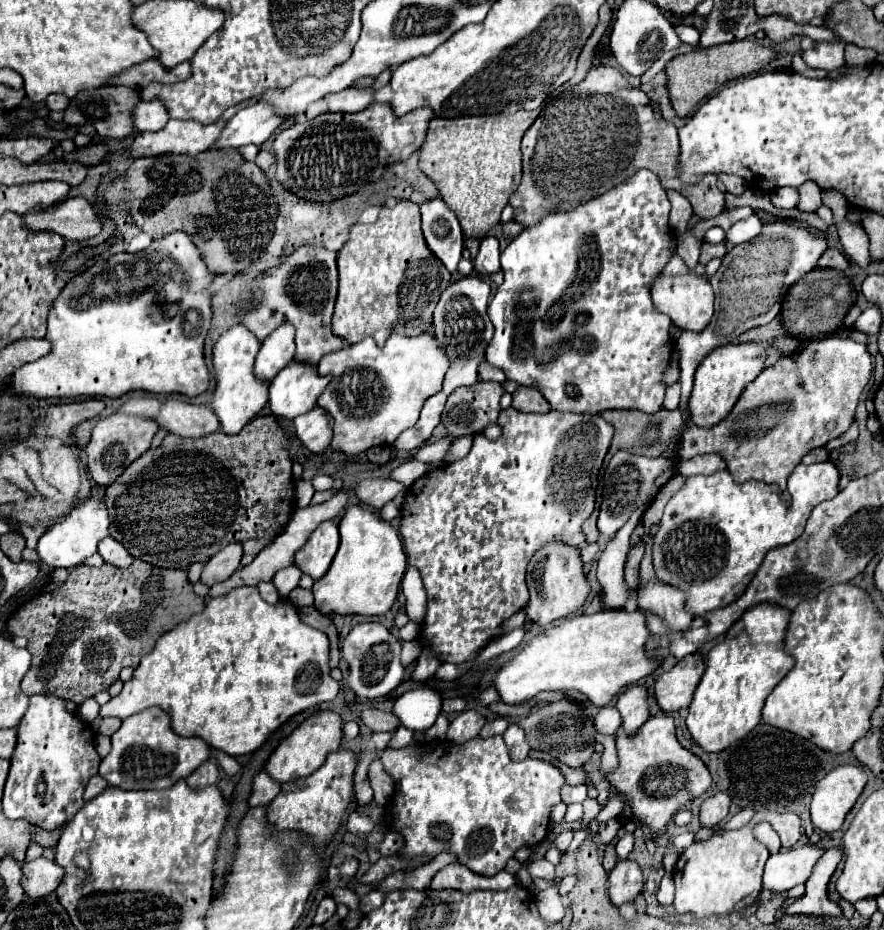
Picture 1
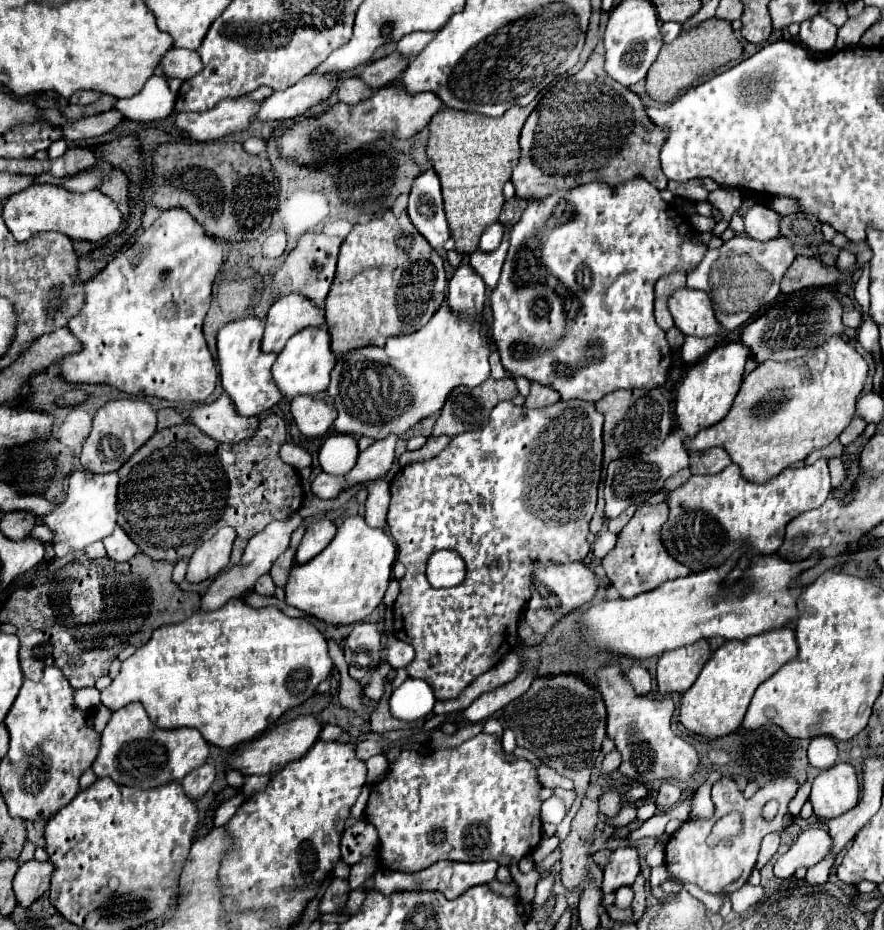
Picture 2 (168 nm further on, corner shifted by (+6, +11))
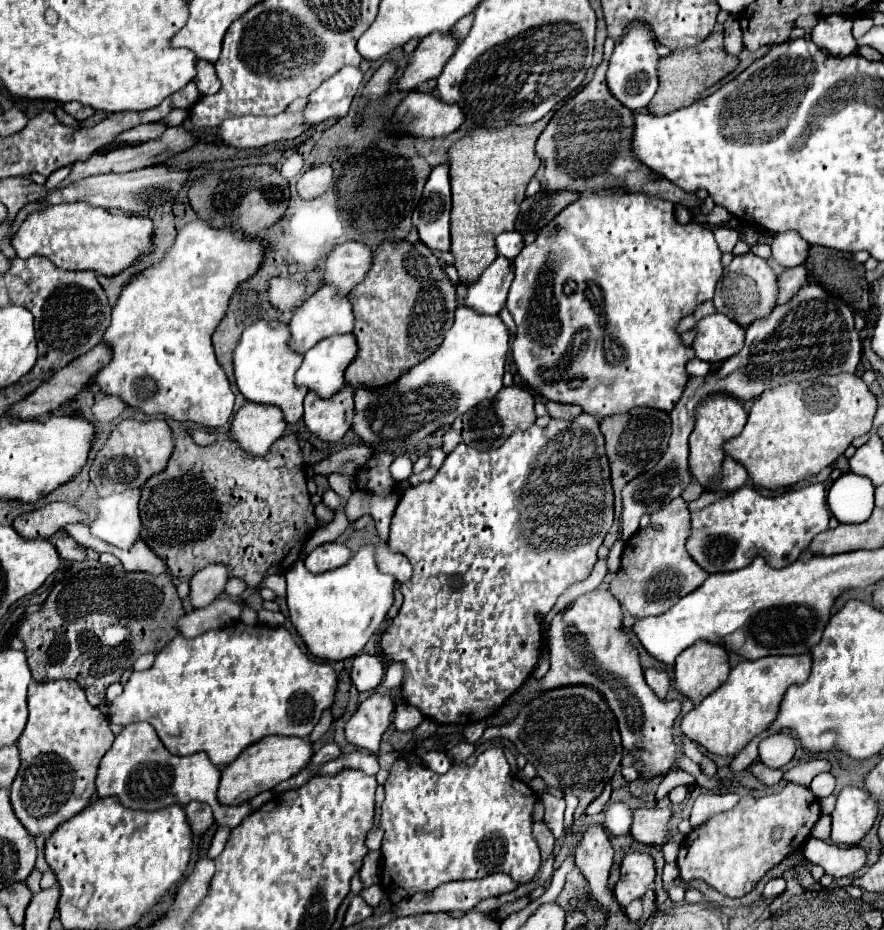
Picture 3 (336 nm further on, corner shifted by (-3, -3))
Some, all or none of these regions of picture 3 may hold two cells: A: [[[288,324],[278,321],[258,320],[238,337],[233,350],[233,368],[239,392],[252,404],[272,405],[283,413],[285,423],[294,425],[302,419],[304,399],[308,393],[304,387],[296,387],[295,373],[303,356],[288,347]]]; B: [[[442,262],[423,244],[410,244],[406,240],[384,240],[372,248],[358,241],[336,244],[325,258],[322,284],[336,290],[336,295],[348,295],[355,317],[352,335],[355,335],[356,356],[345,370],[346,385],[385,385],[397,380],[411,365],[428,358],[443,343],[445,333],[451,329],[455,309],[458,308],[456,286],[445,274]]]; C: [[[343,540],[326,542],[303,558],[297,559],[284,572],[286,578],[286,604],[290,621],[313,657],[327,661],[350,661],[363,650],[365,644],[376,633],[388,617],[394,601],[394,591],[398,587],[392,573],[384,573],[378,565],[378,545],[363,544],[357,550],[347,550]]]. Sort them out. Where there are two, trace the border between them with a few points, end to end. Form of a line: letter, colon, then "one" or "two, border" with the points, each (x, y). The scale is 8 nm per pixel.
A: one
B: two, border (373, 248), (370, 265), (365, 275), (347, 294)
C: two, border (354, 551), (341, 565), (320, 573), (308, 571), (303, 565), (303, 558)

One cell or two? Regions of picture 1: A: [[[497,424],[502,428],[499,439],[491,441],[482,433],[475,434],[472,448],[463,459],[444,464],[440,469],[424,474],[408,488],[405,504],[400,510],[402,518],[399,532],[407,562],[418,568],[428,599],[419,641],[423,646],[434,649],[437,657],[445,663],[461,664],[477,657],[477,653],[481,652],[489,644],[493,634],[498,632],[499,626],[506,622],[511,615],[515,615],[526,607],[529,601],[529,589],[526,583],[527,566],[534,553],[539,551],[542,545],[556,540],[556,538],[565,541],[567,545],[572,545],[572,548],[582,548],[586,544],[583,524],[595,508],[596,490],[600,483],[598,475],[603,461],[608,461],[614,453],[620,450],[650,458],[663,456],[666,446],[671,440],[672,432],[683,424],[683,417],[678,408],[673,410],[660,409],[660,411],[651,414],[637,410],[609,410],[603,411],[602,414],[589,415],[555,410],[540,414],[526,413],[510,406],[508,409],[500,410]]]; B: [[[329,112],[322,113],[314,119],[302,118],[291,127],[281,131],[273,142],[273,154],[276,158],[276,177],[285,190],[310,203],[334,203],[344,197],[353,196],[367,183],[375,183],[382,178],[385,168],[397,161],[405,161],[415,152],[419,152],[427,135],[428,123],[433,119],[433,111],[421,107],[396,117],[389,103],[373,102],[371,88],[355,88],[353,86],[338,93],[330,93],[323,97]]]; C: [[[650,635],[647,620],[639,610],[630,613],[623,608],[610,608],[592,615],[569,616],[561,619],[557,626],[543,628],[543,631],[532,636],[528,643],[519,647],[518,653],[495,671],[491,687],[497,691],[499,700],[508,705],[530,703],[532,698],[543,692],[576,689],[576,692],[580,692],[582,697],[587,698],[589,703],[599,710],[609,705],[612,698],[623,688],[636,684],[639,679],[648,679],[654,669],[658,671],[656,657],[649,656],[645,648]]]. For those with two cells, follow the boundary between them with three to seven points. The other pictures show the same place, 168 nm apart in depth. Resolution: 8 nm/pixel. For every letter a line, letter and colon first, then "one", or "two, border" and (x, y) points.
A: two, border (601, 414), (614, 430), (604, 456), (605, 459)
B: two, border (372, 102), (365, 108), (355, 112), (329, 112)
C: one

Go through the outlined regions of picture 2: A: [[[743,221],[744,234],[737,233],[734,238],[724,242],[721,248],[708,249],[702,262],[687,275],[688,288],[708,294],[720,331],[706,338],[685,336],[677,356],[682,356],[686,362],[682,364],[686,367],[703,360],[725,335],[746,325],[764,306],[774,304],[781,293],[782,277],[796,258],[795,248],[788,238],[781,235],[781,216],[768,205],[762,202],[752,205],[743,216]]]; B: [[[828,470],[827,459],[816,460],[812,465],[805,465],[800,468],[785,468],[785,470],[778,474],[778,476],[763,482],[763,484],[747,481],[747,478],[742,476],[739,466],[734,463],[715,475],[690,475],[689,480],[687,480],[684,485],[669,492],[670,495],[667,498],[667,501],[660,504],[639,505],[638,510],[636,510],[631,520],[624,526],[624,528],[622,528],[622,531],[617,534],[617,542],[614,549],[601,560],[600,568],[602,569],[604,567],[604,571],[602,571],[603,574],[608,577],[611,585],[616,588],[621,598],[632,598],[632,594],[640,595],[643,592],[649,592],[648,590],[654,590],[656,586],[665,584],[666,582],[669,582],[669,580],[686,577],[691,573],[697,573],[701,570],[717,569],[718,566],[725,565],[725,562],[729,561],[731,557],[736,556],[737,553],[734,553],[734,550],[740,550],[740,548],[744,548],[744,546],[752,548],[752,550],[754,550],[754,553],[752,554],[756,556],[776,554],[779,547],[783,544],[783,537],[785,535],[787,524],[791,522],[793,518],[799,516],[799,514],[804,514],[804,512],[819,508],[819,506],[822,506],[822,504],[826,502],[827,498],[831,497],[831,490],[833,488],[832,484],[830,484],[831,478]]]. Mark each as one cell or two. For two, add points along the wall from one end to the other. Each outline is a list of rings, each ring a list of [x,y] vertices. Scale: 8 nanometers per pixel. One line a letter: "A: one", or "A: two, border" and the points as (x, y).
A: two, border (744, 234), (761, 241), (781, 235)
B: two, border (667, 501), (669, 512), (660, 529), (662, 544), (677, 561), (685, 565), (691, 572)

